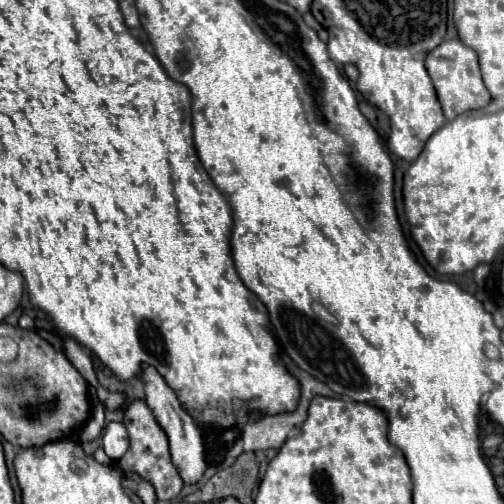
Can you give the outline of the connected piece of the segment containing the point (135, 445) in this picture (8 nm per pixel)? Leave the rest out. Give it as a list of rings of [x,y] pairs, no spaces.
[[[132,400],[128,404],[124,414],[124,426],[128,428],[128,434],[130,434],[130,450],[120,460],[120,466],[124,470],[132,470],[140,474],[146,482],[150,482],[160,500],[176,498],[184,486],[184,480],[180,476],[180,470],[172,464],[168,436],[164,436],[164,430],[160,428],[160,424],[156,424],[156,416],[152,416],[152,410],[148,408],[144,400]]]

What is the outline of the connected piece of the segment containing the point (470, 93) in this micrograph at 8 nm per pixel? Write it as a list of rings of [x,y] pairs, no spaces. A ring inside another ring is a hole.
[[[444,40],[438,48],[434,48],[426,58],[426,70],[434,82],[436,96],[442,104],[446,120],[454,120],[458,114],[464,114],[468,110],[484,108],[492,102],[490,92],[486,90],[482,78],[480,78],[480,66],[478,66],[478,54],[456,40]]]

